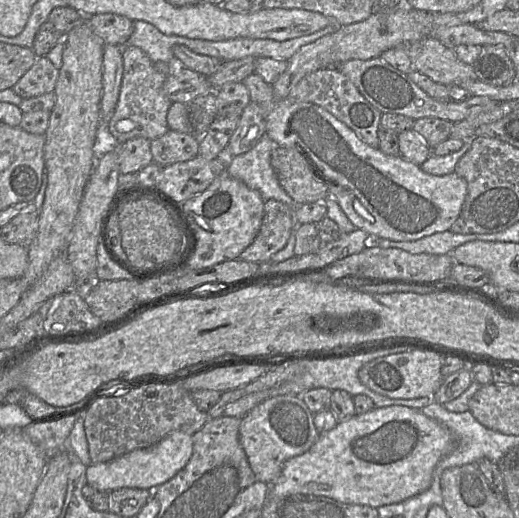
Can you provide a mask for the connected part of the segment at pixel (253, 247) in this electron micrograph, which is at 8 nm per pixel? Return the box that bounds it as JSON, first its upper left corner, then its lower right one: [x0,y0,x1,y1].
[239,199,297,263]

